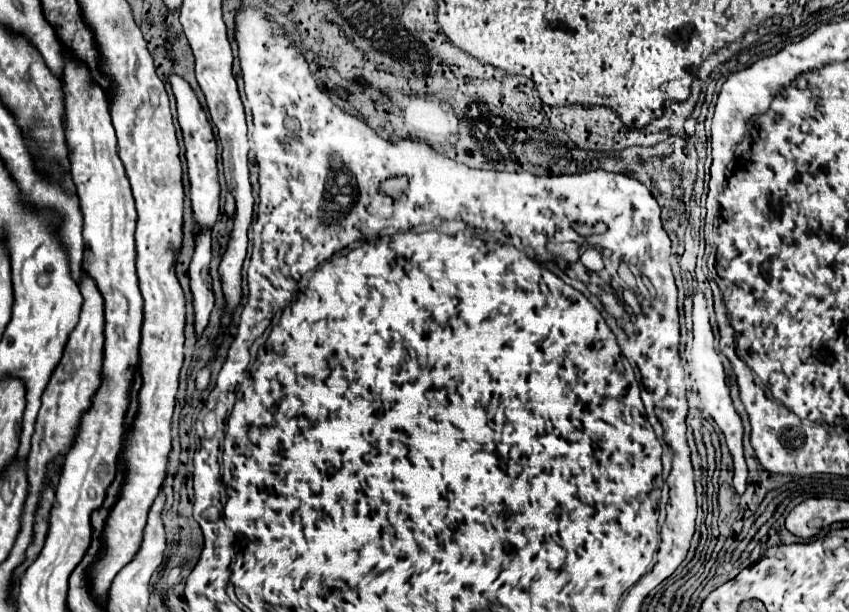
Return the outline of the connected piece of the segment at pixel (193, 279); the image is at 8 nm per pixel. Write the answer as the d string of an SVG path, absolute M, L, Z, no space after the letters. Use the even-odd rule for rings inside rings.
M209 231L197 235L195 255L189 265L189 285L193 295L195 309L195 335L199 337L209 323L209 313L213 309L213 291L209 277L209 259L211 259L211 237Z

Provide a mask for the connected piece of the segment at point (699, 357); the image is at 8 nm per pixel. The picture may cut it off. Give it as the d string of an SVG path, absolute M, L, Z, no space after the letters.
M711 335L709 337L695 337L691 349L689 349L689 363L693 369L693 377L695 377L695 387L699 393L699 399L703 403L703 407L707 409L707 413L713 417L713 421L719 425L719 429L725 435L727 447L731 451L733 457L733 465L735 465L735 477L733 477L733 487L737 495L743 495L745 491L745 483L747 483L747 465L743 459L743 425L741 425L741 417L737 415L737 411L733 409L731 397L729 397L729 387L725 383L725 373L723 373L723 363L711 343Z

